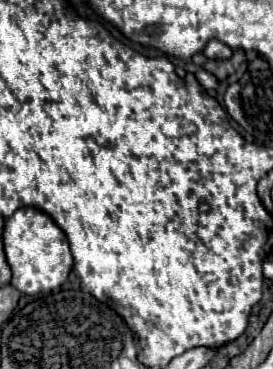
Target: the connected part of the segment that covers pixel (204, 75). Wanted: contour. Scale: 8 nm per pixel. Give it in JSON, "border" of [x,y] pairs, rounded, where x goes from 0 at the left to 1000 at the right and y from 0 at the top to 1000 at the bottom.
{"border":[[[725,190],[725,195],[718,195],[718,211],[725,211],[725,222],[733,222],[755,244],[777,244],[777,238],[799,233],[799,211],[791,211],[784,201],[755,195],[755,190]]]}

